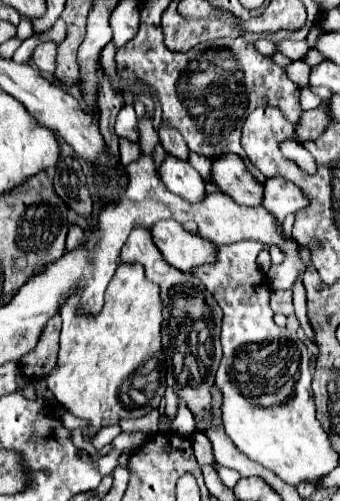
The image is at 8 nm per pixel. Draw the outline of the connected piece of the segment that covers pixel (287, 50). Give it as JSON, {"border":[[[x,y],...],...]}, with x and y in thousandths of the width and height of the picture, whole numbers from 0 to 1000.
{"border":[[[824,82],[818,102],[829,110],[853,114],[859,122],[888,122],[900,114],[900,106],[912,102],[912,90],[900,82]]]}

